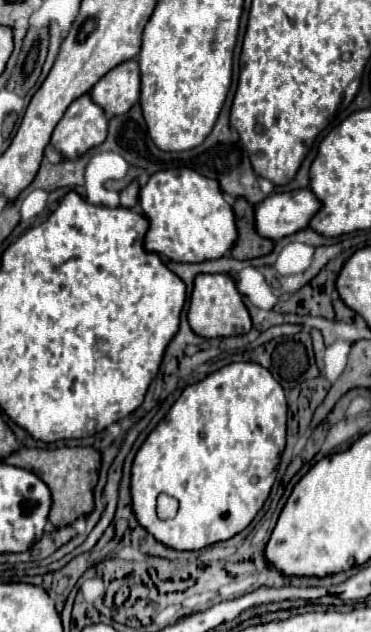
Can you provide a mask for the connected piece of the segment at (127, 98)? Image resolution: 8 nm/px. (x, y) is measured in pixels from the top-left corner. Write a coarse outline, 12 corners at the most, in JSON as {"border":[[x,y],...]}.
{"border":[[127,60],[89,92],[109,118],[139,100],[139,64]]}

